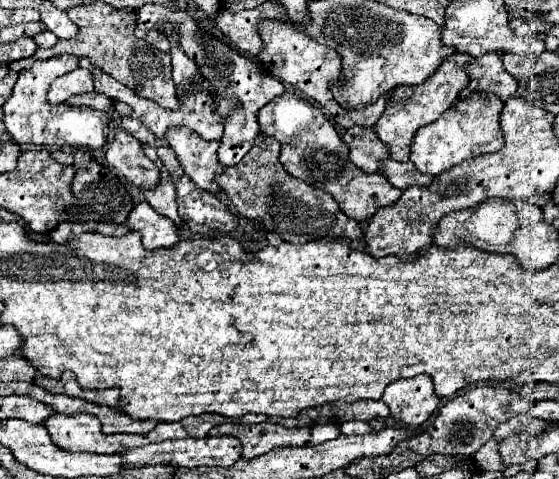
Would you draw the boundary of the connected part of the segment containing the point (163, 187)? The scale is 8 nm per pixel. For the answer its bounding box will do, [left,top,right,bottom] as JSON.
[142,144,182,226]

